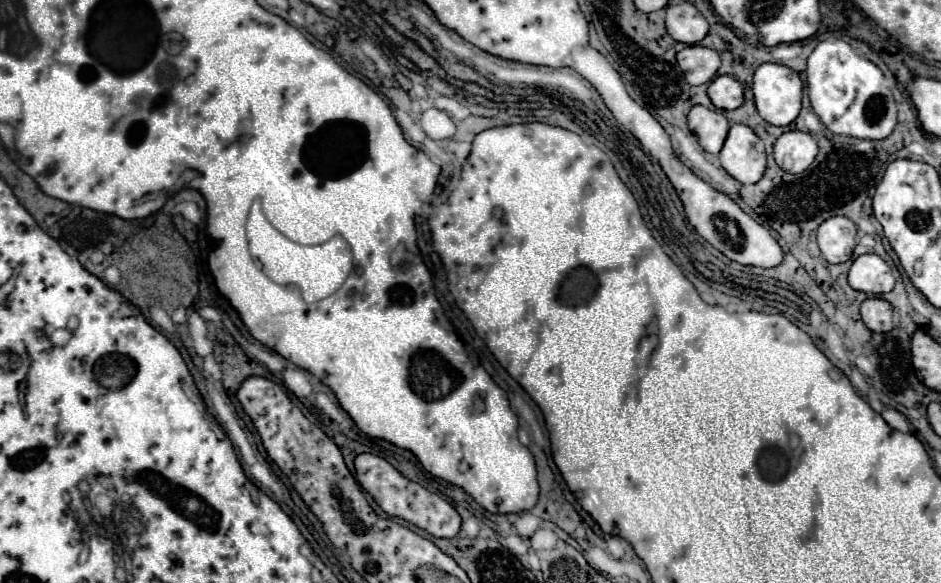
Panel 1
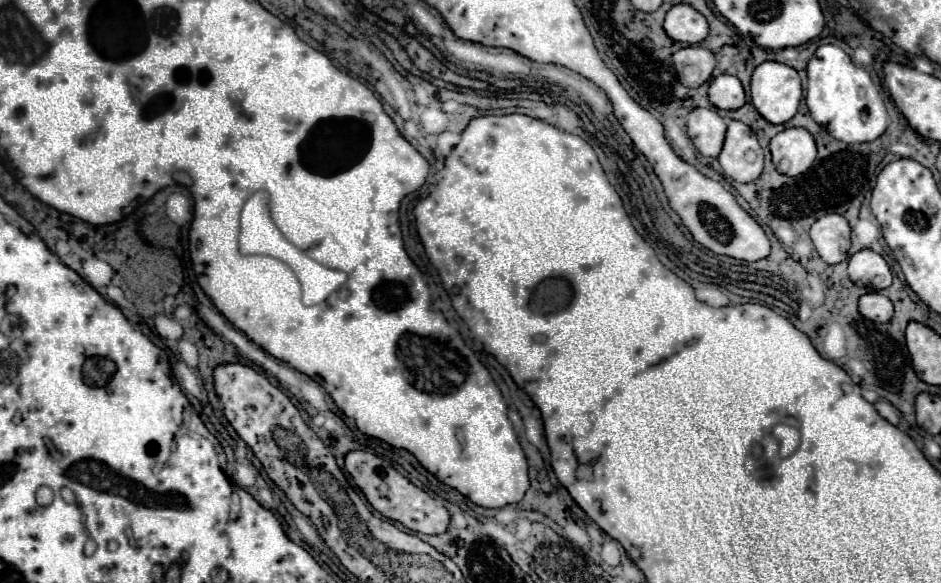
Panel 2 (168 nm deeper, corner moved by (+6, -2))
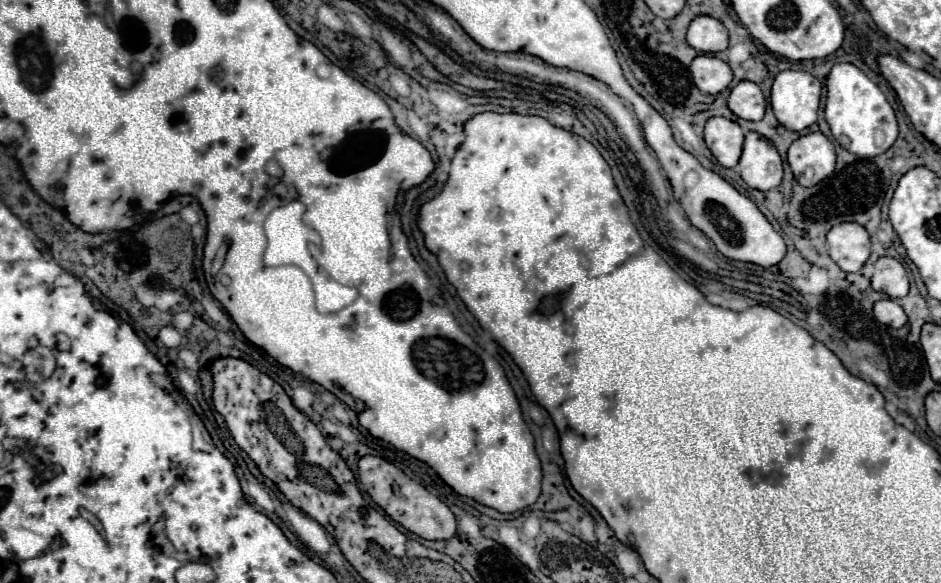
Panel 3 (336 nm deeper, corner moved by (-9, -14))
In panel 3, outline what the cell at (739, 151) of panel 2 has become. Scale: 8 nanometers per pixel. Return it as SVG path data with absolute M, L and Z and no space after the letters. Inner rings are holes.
M748 132L744 140L742 158L738 162L738 172L742 180L756 190L772 190L782 182L784 168L780 154L772 142L758 132Z

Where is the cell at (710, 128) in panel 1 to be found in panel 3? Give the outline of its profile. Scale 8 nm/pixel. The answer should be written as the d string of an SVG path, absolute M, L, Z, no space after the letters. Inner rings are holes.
M710 118L706 122L704 138L706 146L722 166L734 168L738 164L744 142L744 132L738 122L732 122L728 118Z

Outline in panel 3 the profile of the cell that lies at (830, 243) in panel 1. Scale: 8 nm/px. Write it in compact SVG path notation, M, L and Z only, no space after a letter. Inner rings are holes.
M842 222L828 232L826 248L844 272L858 272L870 256L870 236L860 224Z

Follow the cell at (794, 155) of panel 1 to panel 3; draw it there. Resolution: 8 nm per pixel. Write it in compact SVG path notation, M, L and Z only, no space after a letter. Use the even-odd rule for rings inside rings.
M822 132L804 134L788 148L788 164L802 186L816 186L834 172L834 144Z

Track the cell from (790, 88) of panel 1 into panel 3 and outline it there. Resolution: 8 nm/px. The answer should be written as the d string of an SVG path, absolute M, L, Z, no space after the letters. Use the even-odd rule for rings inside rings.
M784 70L774 78L770 104L782 126L800 132L816 122L822 84L808 72Z

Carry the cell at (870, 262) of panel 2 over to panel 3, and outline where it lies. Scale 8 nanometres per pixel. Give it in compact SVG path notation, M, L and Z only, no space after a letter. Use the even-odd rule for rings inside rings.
M890 256L878 258L874 264L872 288L878 292L884 292L890 298L906 296L910 282L908 282L904 266L896 258L890 258Z

